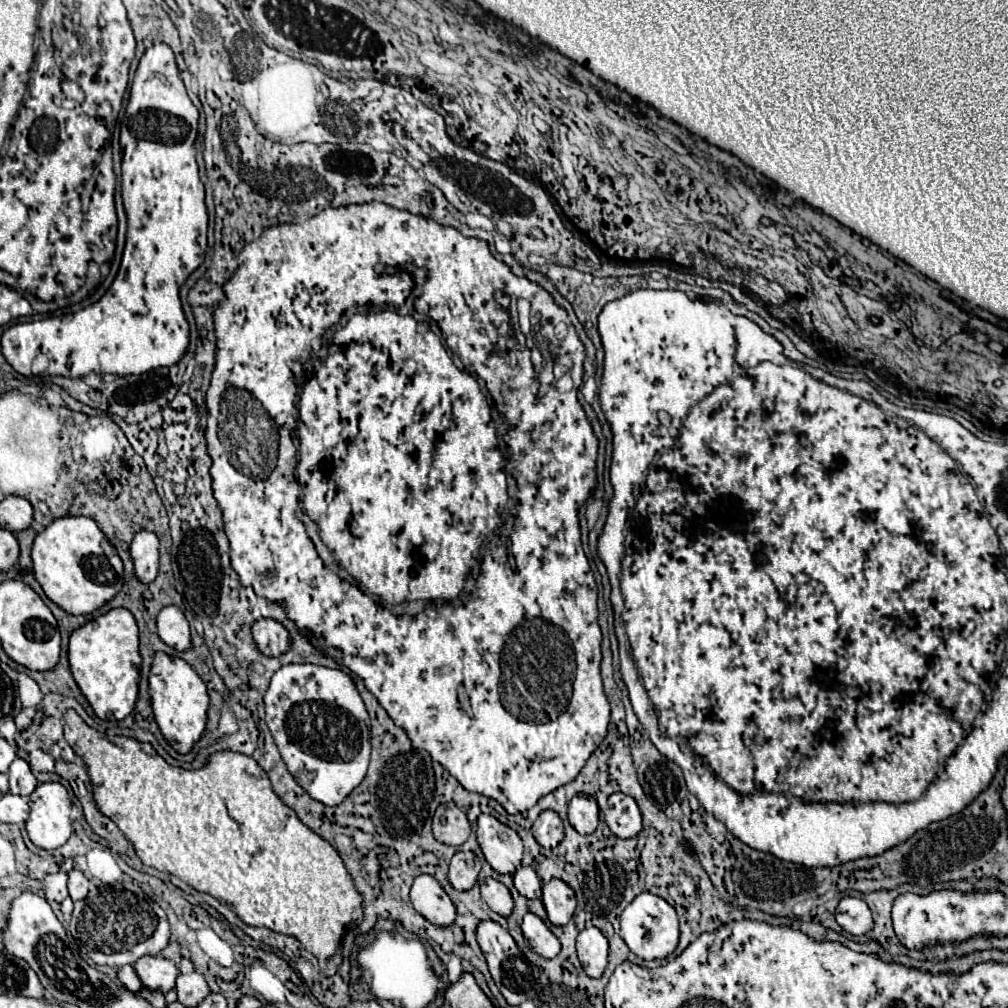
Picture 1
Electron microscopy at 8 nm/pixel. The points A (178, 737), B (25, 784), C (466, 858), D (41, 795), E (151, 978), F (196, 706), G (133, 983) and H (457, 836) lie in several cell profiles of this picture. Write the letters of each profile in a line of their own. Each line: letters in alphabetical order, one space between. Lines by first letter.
A F
B
C
D
E
G
H

